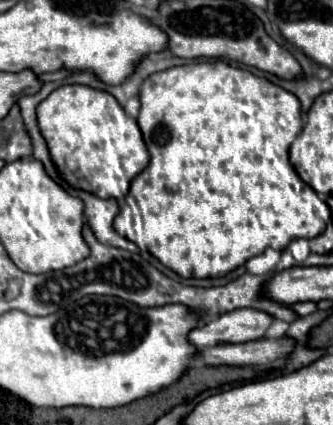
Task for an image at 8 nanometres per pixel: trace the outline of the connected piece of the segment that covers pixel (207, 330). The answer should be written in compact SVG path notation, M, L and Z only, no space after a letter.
M239 308L221 314L215 320L201 322L195 326L187 340L197 348L217 346L217 344L239 344L259 340L271 324L271 316L253 308Z

